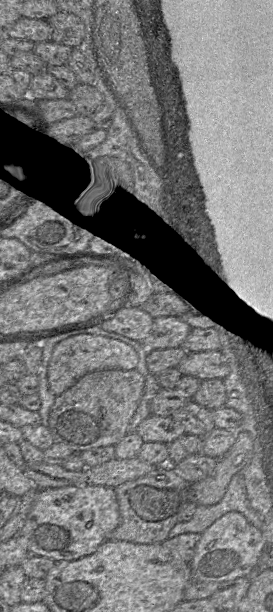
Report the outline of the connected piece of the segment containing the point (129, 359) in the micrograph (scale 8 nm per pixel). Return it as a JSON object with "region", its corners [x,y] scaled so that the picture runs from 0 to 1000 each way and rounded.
{"region":[[[267,547],[198,567],[176,598],[179,636],[209,649],[326,609],[374,605],[491,605],[502,596],[502,577],[443,557],[377,549]]]}

